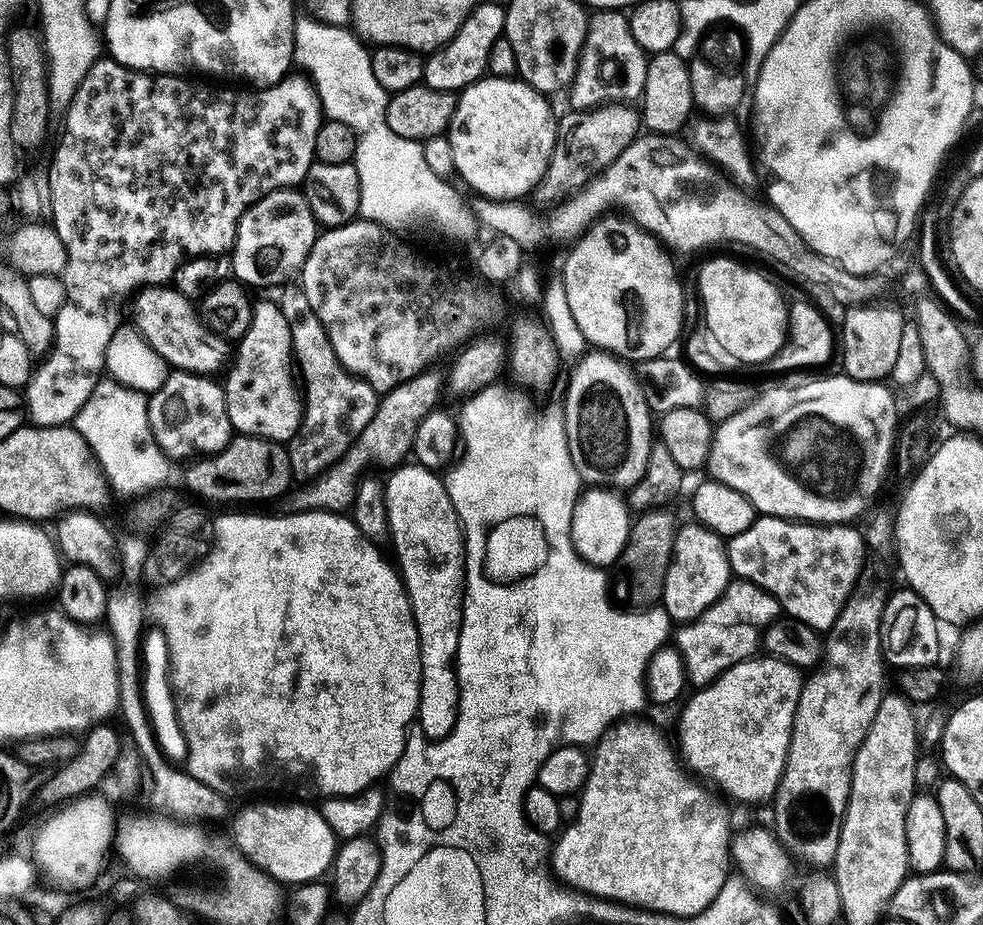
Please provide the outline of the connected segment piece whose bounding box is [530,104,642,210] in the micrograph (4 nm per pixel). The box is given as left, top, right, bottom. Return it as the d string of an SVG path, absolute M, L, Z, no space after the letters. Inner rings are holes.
M607 104L587 112L572 110L569 113L569 116L559 117L556 145L548 168L530 193L530 200L546 210L556 208L587 187L606 170L606 166L610 166L610 162L614 162L614 158L618 158L618 154L622 154L622 150L626 150L626 146L637 139L639 132L636 131L642 128L639 111L624 104Z

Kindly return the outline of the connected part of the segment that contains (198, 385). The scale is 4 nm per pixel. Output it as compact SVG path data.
M169 371L166 382L148 396L148 421L152 438L173 461L183 456L196 458L222 450L232 441L234 429L226 414L223 387L211 375L198 372Z

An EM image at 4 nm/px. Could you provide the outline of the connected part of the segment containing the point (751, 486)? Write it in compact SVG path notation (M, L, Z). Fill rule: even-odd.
M843 374L824 376L821 380L808 380L797 388L772 388L764 393L761 391L744 409L720 422L715 429L708 463L709 470L712 470L711 479L720 480L726 486L738 490L755 506L757 513L766 516L783 516L786 520L825 526L851 525L864 511L867 513L873 507L872 499L879 494L880 487L884 484L884 475L888 472L888 463L892 460L892 444L894 448L898 440L896 400L892 397L891 391L893 392L893 389L887 383L851 380L849 376Z

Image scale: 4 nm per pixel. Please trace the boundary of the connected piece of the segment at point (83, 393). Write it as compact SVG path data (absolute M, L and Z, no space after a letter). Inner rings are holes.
M99 58L93 62L90 66L85 77L82 78L80 84L77 86L77 92L73 96L73 100L70 102L68 113L64 116L64 125L62 129L62 135L59 137L60 145L56 148L56 153L52 156L52 169L49 170L48 175L46 175L46 181L49 186L50 198L52 199L52 210L50 213L50 224L56 229L58 238L61 239L62 246L65 247L65 252L68 255L68 263L66 264L64 271L62 273L62 279L64 282L64 289L68 295L67 303L69 305L73 304L76 308L71 308L71 306L65 306L58 310L58 314L54 318L54 343L52 344L50 351L43 357L44 360L35 365L32 376L29 377L26 385L26 416L29 421L35 427L38 428L59 428L61 426L67 425L69 422L75 421L76 416L82 410L82 406L90 398L90 394L97 386L98 381L101 379L102 372L101 369L104 368L104 355L106 354L106 346L110 346L112 341L112 336L116 333L118 327L117 321L114 322L110 317L104 316L104 303L107 300L112 300L115 296L124 296L129 292L129 294L135 293L141 288L147 288L149 286L164 286L169 283L175 277L176 271L180 269L181 264L185 260L194 256L210 256L213 258L219 257L221 254L219 252L227 253L231 249L232 244L236 241L236 227L238 222L242 218L242 214L247 210L254 202L258 202L266 194L270 194L274 190L279 188L290 188L293 186L303 185L306 174L310 170L310 166L316 160L316 155L314 154L314 138L318 138L318 130L320 129L322 123L322 113L320 111L320 100L316 97L315 89L312 87L311 83L303 75L300 74L289 74L284 77L284 79L279 80L276 84L271 84L268 88L257 87L255 90L244 90L248 92L235 92L232 88L207 88L204 84L192 85L190 81L184 80L183 75L180 74L153 74L150 72L141 72L135 68L128 68L125 64L119 64L117 60L111 58Z

